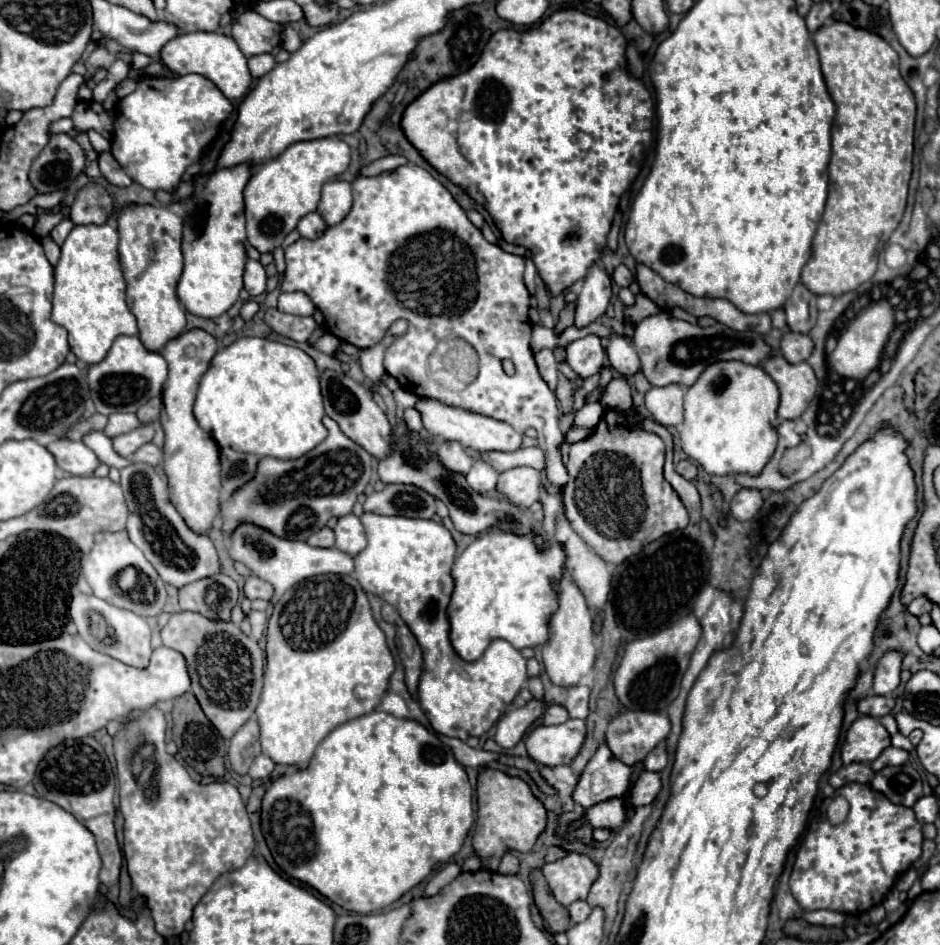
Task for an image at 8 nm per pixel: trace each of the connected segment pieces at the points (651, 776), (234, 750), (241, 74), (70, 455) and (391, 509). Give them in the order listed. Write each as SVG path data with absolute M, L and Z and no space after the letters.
M644 770L630 792L630 800L634 806L644 806L644 804L650 804L658 796L660 790L662 790L660 774Z
M250 718L230 740L228 746L228 760L238 774L246 774L252 760L262 752L260 750L260 740L258 740L258 722L256 718Z
M190 32L184 36L172 38L160 52L162 64L174 72L174 74L200 74L206 80L214 82L214 86L228 98L228 100L240 100L252 82L252 76L246 66L246 56L240 52L238 44L224 36L222 32Z
M54 440L48 446L48 452L56 458L58 468L74 474L74 476L88 476L94 472L94 468L100 464L88 448L84 448L82 442L70 442L70 440Z
M386 484L382 492L374 492L364 500L364 510L386 516L432 518L436 514L436 500L416 486Z

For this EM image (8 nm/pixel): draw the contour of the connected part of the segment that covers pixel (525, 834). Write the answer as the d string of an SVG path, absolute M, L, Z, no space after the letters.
M484 768L478 776L476 796L478 796L478 818L472 844L476 854L484 860L484 868L496 870L506 850L530 852L538 834L546 826L546 808L532 796L528 784L518 778L510 778L500 770Z

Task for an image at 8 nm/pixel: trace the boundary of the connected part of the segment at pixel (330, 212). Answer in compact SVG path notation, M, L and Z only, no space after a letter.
M330 180L322 186L322 198L318 204L320 216L328 226L338 224L352 208L352 190L346 180Z

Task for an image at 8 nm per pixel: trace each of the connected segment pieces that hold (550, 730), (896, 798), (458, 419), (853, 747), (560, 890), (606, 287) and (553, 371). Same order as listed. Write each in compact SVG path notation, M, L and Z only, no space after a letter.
M566 720L558 726L538 726L526 736L526 750L532 760L554 768L570 764L582 750L586 738L584 720Z
M908 764L882 768L876 772L870 786L878 792L884 792L890 802L904 806L914 806L914 802L922 796L922 778Z
M418 398L416 406L414 406L420 416L422 416L422 422L424 422L424 428L444 440L456 440L472 450L480 450L480 452L486 452L486 450L502 450L502 452L514 452L520 448L522 444L522 434L518 434L510 424L506 422L500 422L496 418L490 418L490 416L484 416L484 414L476 414L476 412L470 412L470 410L464 410L464 408L456 408L456 406L448 406L440 400L434 400L434 398Z
M858 716L846 732L846 740L842 744L840 754L844 764L872 762L888 746L890 734L880 724L880 720L872 716Z
M566 854L562 860L542 866L546 882L560 904L570 906L576 900L586 900L592 880L598 876L596 864L584 854Z
M596 264L590 268L588 276L582 282L578 300L576 300L576 328L586 328L594 320L598 320L610 302L612 288L610 288L610 278L608 274L598 268Z
M540 350L540 352L536 352L534 358L536 358L536 366L540 368L540 376L554 390L556 388L556 378L558 378L558 364L554 360L552 350Z

